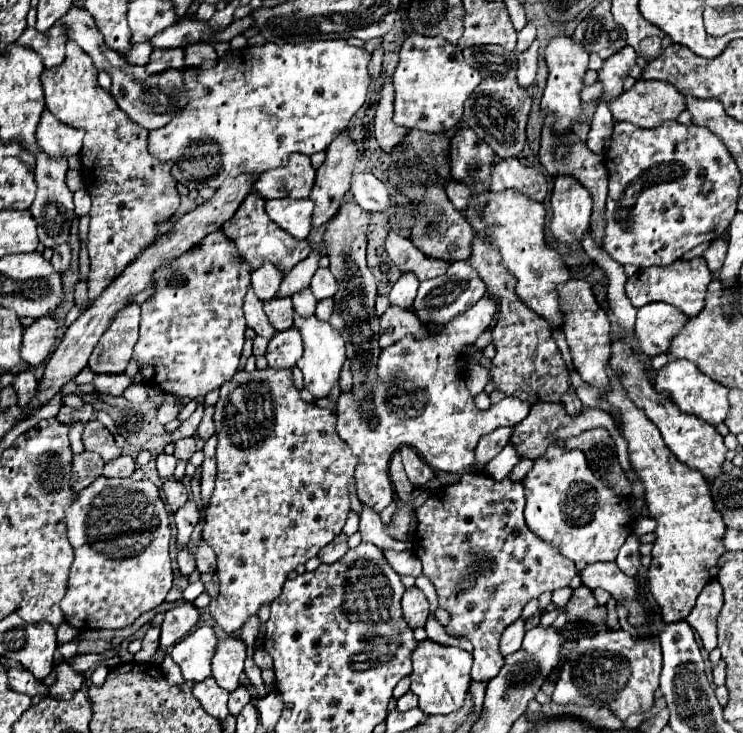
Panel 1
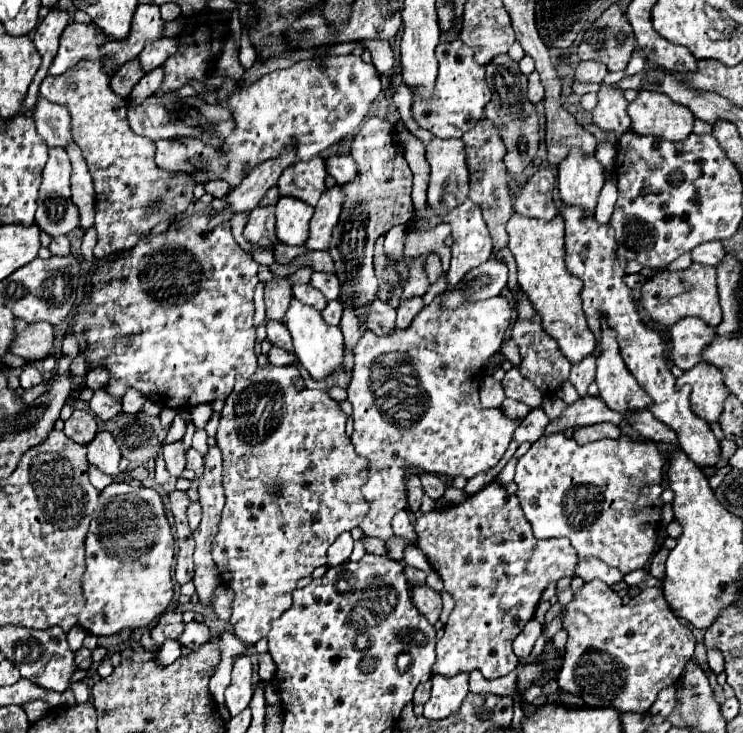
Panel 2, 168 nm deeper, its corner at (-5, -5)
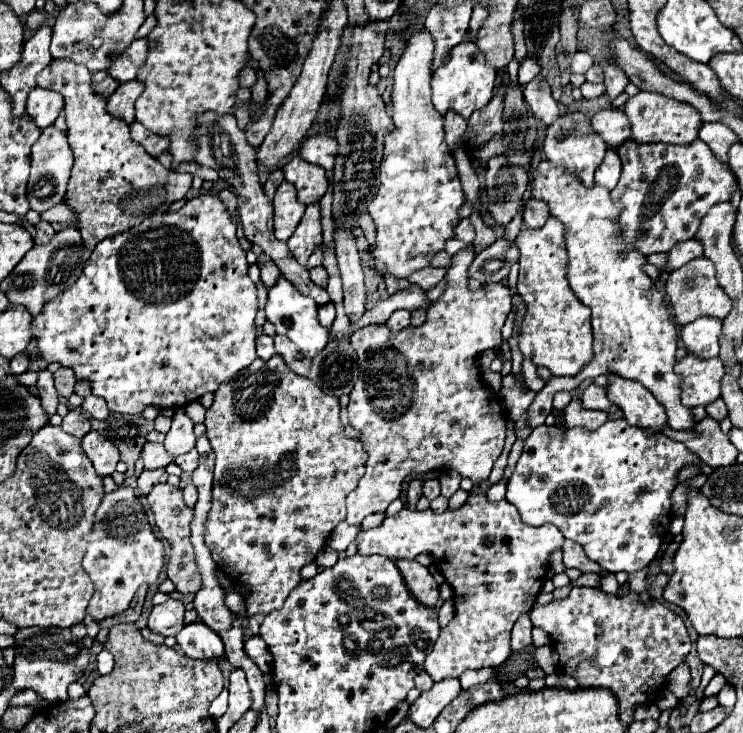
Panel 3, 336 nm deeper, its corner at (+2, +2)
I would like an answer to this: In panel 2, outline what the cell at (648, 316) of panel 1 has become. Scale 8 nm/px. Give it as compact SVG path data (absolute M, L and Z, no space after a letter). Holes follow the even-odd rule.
M686 317L670 327L672 361L680 369L692 369L702 361L702 351L714 341L716 329L698 317Z

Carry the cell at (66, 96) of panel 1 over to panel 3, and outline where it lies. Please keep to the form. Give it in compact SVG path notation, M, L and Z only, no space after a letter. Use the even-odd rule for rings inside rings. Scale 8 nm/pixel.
M53 60L43 72L37 74L37 86L55 90L65 98L67 138L69 138L71 152L75 156L65 202L77 212L77 216L79 216L77 228L79 228L83 242L87 244L89 250L93 250L101 240L105 240L109 236L131 230L133 226L143 222L147 216L167 212L175 200L185 198L185 194L191 188L193 176L191 174L175 174L173 170L167 170L161 162L157 162L153 156L149 156L139 142L131 140L127 122L119 120L117 116L111 116L105 110L107 98L95 96L95 90L91 90L91 70L83 68L81 64L69 62L69 60Z

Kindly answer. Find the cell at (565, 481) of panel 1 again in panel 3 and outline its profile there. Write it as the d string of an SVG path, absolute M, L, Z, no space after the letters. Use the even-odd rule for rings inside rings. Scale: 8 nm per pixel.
M607 420L601 428L597 430L587 430L587 428L559 428L559 426L547 426L547 424L541 424L537 428L533 428L533 432L525 438L525 448L523 448L523 454L513 470L513 476L509 478L507 482L507 500L511 504L515 504L515 508L519 510L521 518L525 524L529 526L545 526L545 524L555 524L565 538L569 540L575 540L579 542L583 548L585 548L585 554L595 560L597 564L603 566L603 570L607 572L637 572L641 568L645 568L659 552L659 546L661 546L661 538L663 534L669 530L669 522L671 522L671 492L677 484L677 472L689 464L689 462L695 462L701 466L701 472L703 474L711 474L713 468L703 464L693 452L689 452L685 448L685 444L681 442L675 442L671 438L667 438L665 434L657 432L657 434L649 434L649 432L643 432L643 428L635 428L635 426L629 426L625 420Z

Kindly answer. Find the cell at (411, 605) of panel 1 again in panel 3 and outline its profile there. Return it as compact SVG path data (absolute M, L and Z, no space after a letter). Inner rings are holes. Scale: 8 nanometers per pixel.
M399 560L397 568L401 570L409 592L423 606L429 606L429 608L435 606L435 602L439 600L439 588L437 588L437 582L431 576L431 572L415 560Z

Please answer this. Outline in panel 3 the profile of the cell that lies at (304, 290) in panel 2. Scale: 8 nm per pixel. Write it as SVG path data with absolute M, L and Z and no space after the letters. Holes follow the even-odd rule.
M203 112L203 116L199 116L199 128L195 130L195 160L201 166L213 168L219 172L219 178L223 178L225 182L229 182L239 198L239 212L241 212L241 224L245 230L245 238L251 240L253 244L259 244L263 254L271 256L271 260L277 264L277 268L281 270L283 276L287 276L287 280L305 296L311 296L317 304L327 304L329 302L329 294L325 288L319 288L315 284L311 284L309 272L305 266L301 266L289 252L287 244L277 240L273 236L273 206L271 200L265 196L259 178L257 178L257 164L255 164L255 148L247 144L245 140L245 132L237 126L237 120L233 114L225 114L219 116L215 112Z

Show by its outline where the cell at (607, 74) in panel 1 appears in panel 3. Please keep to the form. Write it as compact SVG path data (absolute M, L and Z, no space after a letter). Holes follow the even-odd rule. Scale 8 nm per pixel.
M621 108L599 110L599 112L593 114L593 118L591 118L591 128L593 128L611 148L621 146L625 140L631 138L629 120L627 120L627 116L625 116L625 112L623 112Z

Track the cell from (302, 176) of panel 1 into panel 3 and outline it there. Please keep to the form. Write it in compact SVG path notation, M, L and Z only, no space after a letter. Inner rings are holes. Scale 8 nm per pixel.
M293 156L281 170L285 172L285 180L297 188L297 198L301 204L321 200L327 190L325 170L311 162L305 162L301 156Z

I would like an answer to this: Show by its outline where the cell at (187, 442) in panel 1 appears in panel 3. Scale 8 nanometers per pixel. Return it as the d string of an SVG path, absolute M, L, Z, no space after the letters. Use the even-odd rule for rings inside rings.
M193 448L193 450L189 450L187 454L183 454L183 456L179 456L179 460L175 460L175 464L181 468L181 470L185 470L185 472L193 472L195 468L197 468L197 450Z

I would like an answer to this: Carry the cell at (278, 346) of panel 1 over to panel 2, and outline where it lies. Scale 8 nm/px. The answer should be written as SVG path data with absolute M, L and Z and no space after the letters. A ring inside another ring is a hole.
M272 347L268 351L268 361L272 365L290 365L290 363L294 363L294 355L288 351L282 351L280 347Z

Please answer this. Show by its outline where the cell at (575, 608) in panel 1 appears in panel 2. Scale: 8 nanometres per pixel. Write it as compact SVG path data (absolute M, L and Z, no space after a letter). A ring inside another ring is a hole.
M598 579L588 581L574 591L572 601L562 615L562 627L568 633L568 643L564 665L558 675L560 689L582 697L588 707L614 707L620 713L646 713L658 693L678 681L684 665L694 655L696 643L692 631L670 611L660 589L644 589L624 605L620 595Z

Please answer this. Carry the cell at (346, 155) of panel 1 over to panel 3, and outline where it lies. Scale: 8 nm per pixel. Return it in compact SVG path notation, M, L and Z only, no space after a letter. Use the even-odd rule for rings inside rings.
M319 202L309 204L295 234L287 240L287 246L291 250L291 254L297 258L297 262L301 266L307 264L307 258L315 252L315 248L319 248L319 244L323 242L321 238L321 208Z

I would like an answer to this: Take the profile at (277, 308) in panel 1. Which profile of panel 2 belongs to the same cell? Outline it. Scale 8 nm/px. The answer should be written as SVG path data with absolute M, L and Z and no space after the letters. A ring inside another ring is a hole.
M274 277L274 281L270 281L264 289L266 317L274 321L282 321L282 315L290 305L290 297L292 297L292 285L284 277Z

